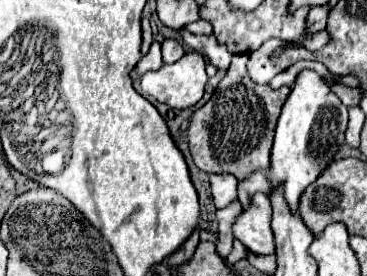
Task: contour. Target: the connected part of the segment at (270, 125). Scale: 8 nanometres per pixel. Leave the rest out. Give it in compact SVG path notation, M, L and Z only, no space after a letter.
M235 55L227 75L221 79L219 87L215 89L213 97L193 113L189 129L187 129L187 137L189 137L189 151L193 155L195 165L205 171L205 173L231 173L235 175L239 181L245 179L247 175L251 175L253 171L259 169L267 169L269 167L269 151L273 145L273 133L275 133L275 125L281 113L281 107L287 99L287 95L291 93L291 87L281 87L281 89L271 89L269 85L257 85L249 79L247 69L247 55Z

